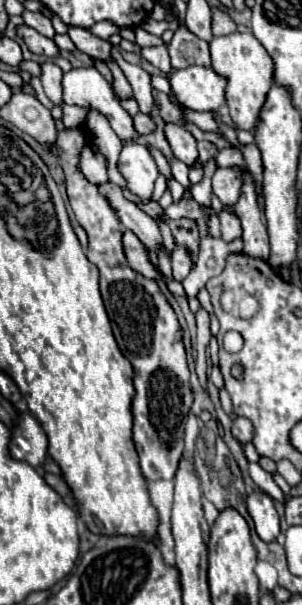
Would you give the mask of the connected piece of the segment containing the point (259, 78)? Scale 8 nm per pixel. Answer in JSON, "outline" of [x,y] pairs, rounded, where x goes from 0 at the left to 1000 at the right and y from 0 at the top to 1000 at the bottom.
{"outline":[[[775,53],[755,60],[709,63],[695,69],[695,89],[702,89],[702,116],[748,129],[748,172],[762,182],[762,195],[788,212],[841,215],[841,202],[854,202],[854,182],[868,179],[868,169],[881,165],[887,149],[901,145],[901,119],[907,106],[894,102],[894,93],[881,89],[874,76],[828,56],[828,53]]]}

